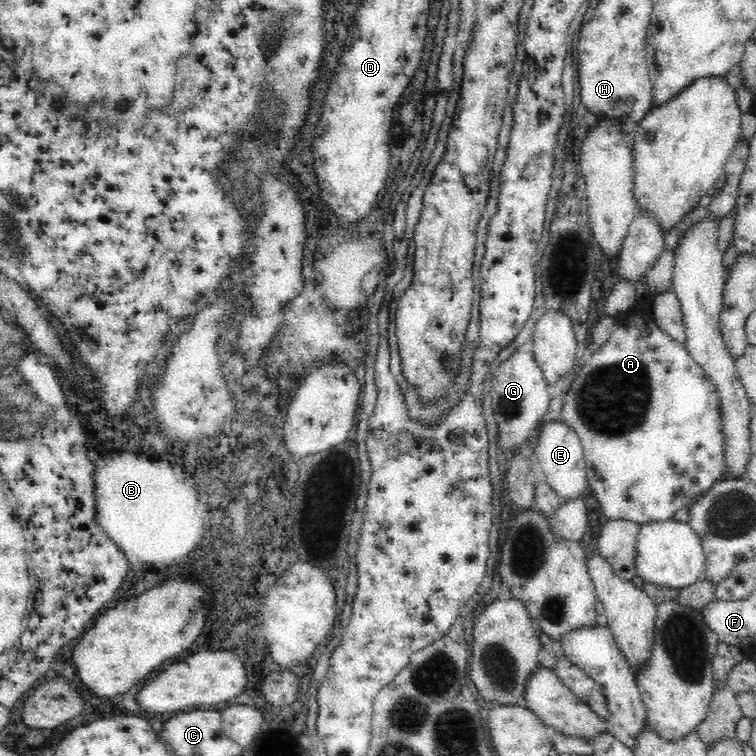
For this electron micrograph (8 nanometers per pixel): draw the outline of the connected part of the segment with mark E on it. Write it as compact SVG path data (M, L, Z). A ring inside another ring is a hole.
M561 420L544 422L538 436L538 446L534 449L534 459L539 461L549 484L557 498L562 502L578 500L588 488L587 466L579 436Z

